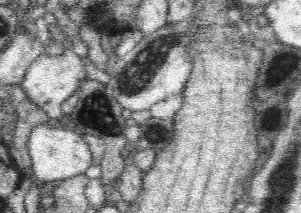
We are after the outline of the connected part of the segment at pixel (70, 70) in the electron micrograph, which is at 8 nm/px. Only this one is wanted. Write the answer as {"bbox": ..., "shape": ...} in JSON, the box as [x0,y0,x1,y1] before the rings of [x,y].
{"bbox":[21,48,86,121],"shape":[[[65,48],[60,55],[48,55],[44,51],[32,60],[21,86],[30,99],[49,115],[50,121],[56,121],[64,114],[61,103],[81,89],[80,83],[86,79],[86,75],[86,63],[74,50]]]}

